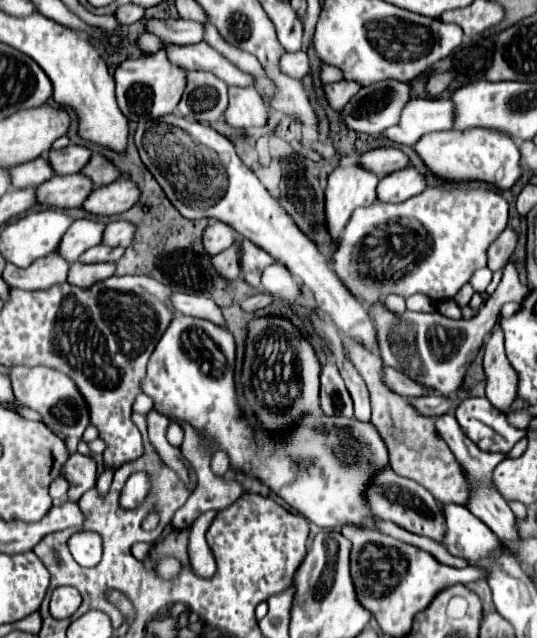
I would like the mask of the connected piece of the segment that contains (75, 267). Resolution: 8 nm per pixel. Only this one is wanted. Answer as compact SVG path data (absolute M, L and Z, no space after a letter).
M73 263L71 273L67 275L67 283L75 287L91 287L97 281L103 281L107 277L115 275L115 263L97 263L97 265L85 265L85 263Z

